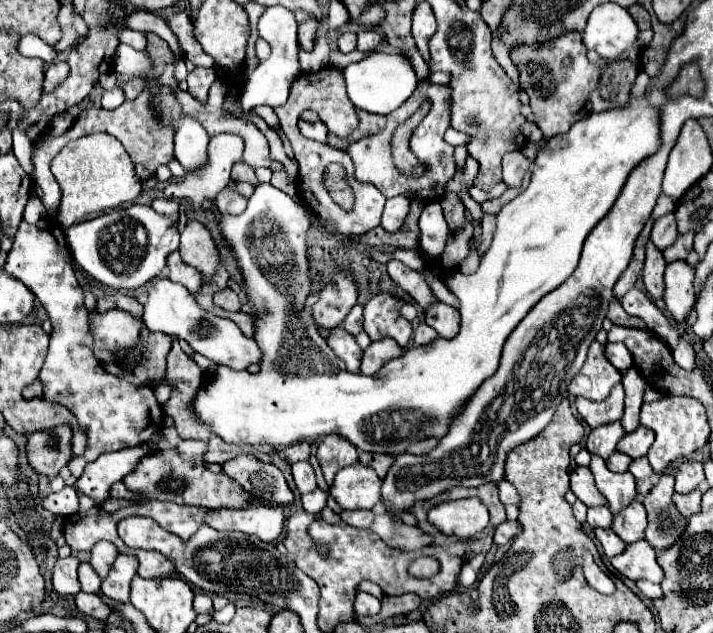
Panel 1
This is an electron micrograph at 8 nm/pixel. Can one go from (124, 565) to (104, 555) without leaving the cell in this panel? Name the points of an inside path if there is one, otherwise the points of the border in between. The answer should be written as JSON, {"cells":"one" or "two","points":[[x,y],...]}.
{"cells":"two","points":[[102,579],[105,579],[108,576],[111,566],[115,563],[115,560],[117,559],[117,556],[120,553]]}

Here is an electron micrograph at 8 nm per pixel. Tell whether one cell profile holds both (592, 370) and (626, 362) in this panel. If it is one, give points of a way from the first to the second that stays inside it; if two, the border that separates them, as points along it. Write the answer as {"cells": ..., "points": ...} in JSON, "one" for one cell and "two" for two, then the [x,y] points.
{"cells":"two","points":[[605,345],[605,354],[609,362],[623,374]]}

